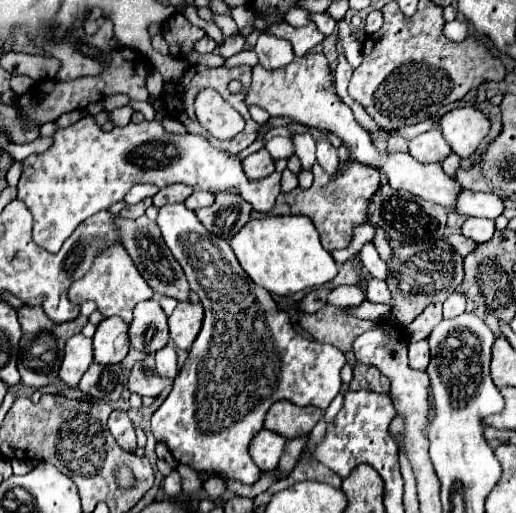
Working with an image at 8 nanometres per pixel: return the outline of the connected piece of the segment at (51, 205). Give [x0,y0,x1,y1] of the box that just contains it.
[18,115,280,253]

